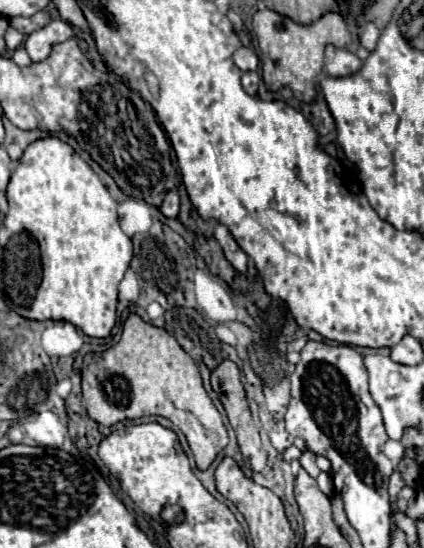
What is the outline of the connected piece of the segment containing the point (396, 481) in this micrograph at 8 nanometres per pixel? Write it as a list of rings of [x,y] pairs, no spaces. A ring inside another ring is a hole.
[[[394,471],[392,477],[390,477],[390,489],[388,489],[388,493],[390,493],[390,505],[392,505],[392,515],[396,513],[396,497],[398,497],[398,493],[400,493],[402,487],[404,487],[402,477],[398,475],[398,471]]]

